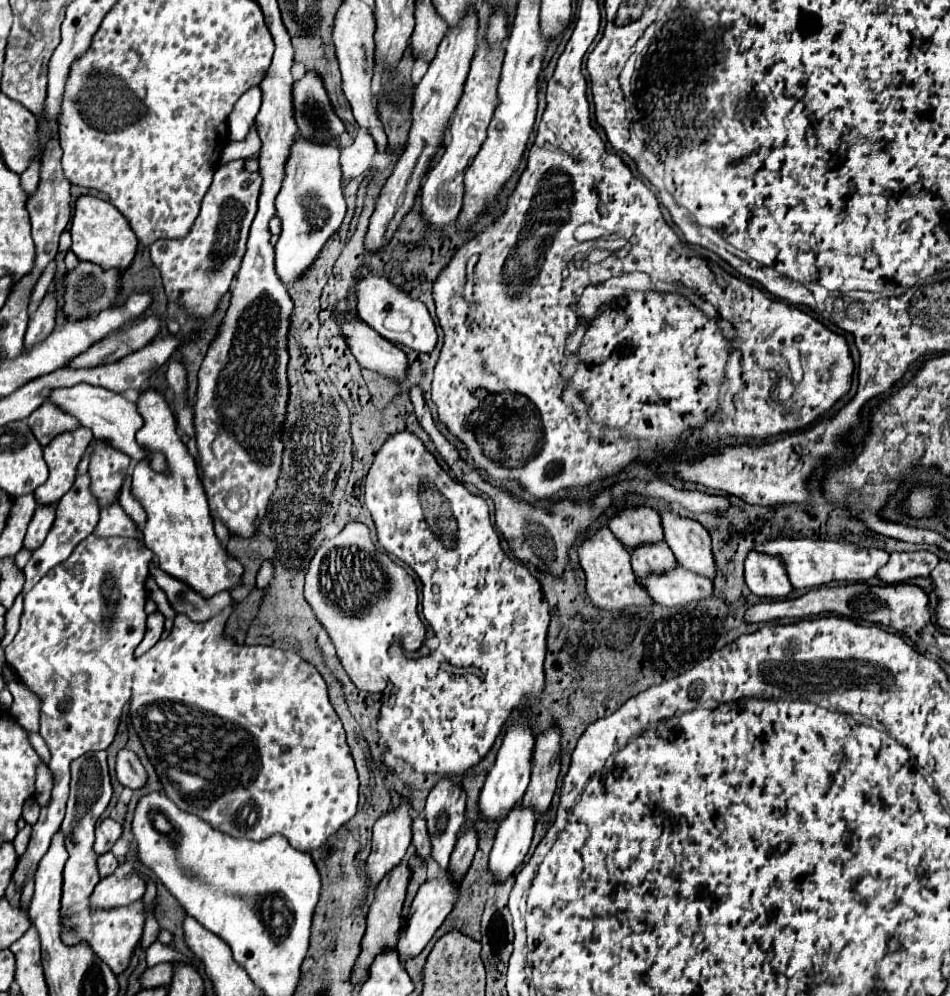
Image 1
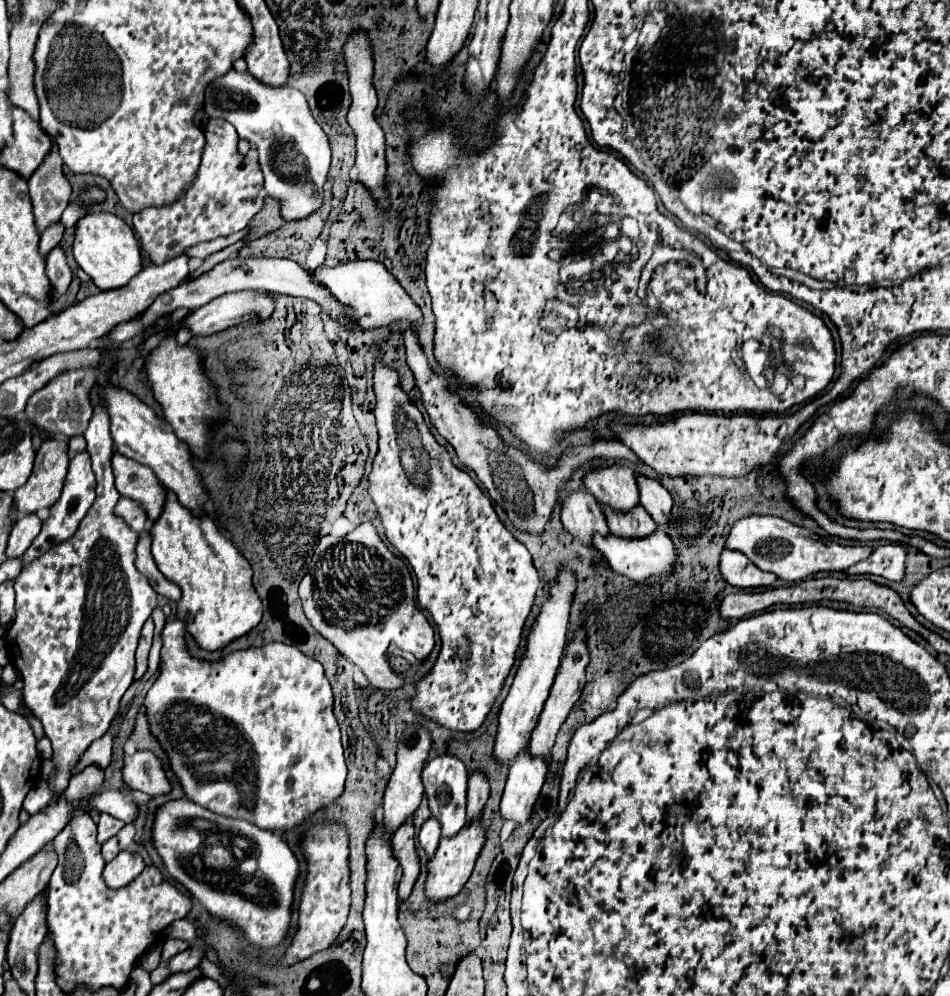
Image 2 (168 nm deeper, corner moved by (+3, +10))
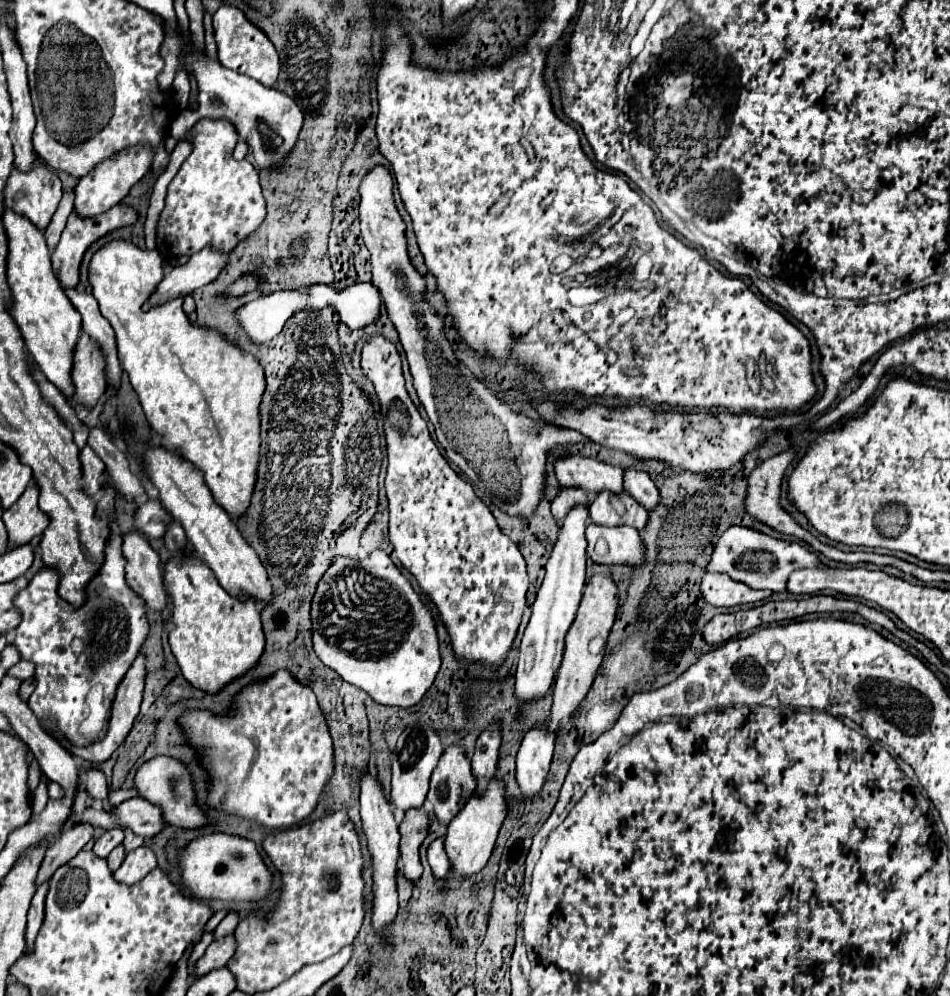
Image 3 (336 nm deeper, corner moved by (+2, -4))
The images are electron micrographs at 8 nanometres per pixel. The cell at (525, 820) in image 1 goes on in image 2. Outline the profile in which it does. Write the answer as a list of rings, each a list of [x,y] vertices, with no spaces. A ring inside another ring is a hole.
[[[523,750],[509,766],[509,778],[507,778],[507,786],[505,786],[505,792],[503,792],[503,800],[501,800],[501,816],[505,820],[513,820],[515,824],[525,824],[531,816],[531,810],[535,806],[535,800],[541,792],[541,786],[545,782],[545,776],[547,776],[547,764],[545,764],[545,758],[543,756],[533,756],[527,750]]]

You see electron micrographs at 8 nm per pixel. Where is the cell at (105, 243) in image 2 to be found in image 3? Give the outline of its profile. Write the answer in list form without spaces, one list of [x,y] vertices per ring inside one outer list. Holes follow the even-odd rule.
[[[110,240],[108,244],[100,246],[88,264],[88,280],[96,300],[100,302],[100,312],[116,332],[120,364],[130,376],[152,430],[162,436],[162,446],[178,450],[186,460],[204,472],[204,482],[214,500],[228,514],[244,514],[256,482],[260,450],[258,406],[266,386],[264,370],[258,360],[252,358],[252,354],[242,352],[226,338],[220,338],[220,334],[190,326],[182,310],[182,298],[156,306],[150,312],[142,312],[142,304],[162,276],[162,254],[158,250],[140,250],[126,240]]]

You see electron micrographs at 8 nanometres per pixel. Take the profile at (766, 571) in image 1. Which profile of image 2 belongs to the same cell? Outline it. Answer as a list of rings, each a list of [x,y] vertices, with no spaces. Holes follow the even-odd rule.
[[[731,550],[721,552],[719,572],[723,580],[735,588],[767,588],[777,580],[775,574],[759,570],[741,552]]]

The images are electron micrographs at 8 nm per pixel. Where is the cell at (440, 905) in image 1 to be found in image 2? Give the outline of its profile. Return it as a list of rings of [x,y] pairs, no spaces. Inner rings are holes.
[[[481,818],[465,824],[457,836],[441,838],[435,856],[429,860],[429,876],[425,882],[425,890],[431,900],[435,900],[435,902],[447,900],[447,898],[455,896],[465,886],[465,882],[469,880],[469,876],[473,872],[475,860],[483,848],[483,840],[485,840],[485,828],[483,828]]]

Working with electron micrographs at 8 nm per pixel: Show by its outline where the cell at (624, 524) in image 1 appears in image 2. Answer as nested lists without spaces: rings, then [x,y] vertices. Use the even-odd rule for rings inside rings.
[[[599,466],[583,476],[583,484],[601,506],[607,504],[617,510],[631,510],[639,504],[635,474],[629,466]]]

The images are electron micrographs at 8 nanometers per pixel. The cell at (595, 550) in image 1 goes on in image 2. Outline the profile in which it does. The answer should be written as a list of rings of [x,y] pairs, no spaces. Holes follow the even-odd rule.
[[[585,490],[571,492],[561,502],[561,524],[585,546],[591,546],[591,538],[595,532],[603,536],[609,534],[599,502],[595,500],[595,496],[591,496],[591,492]]]

